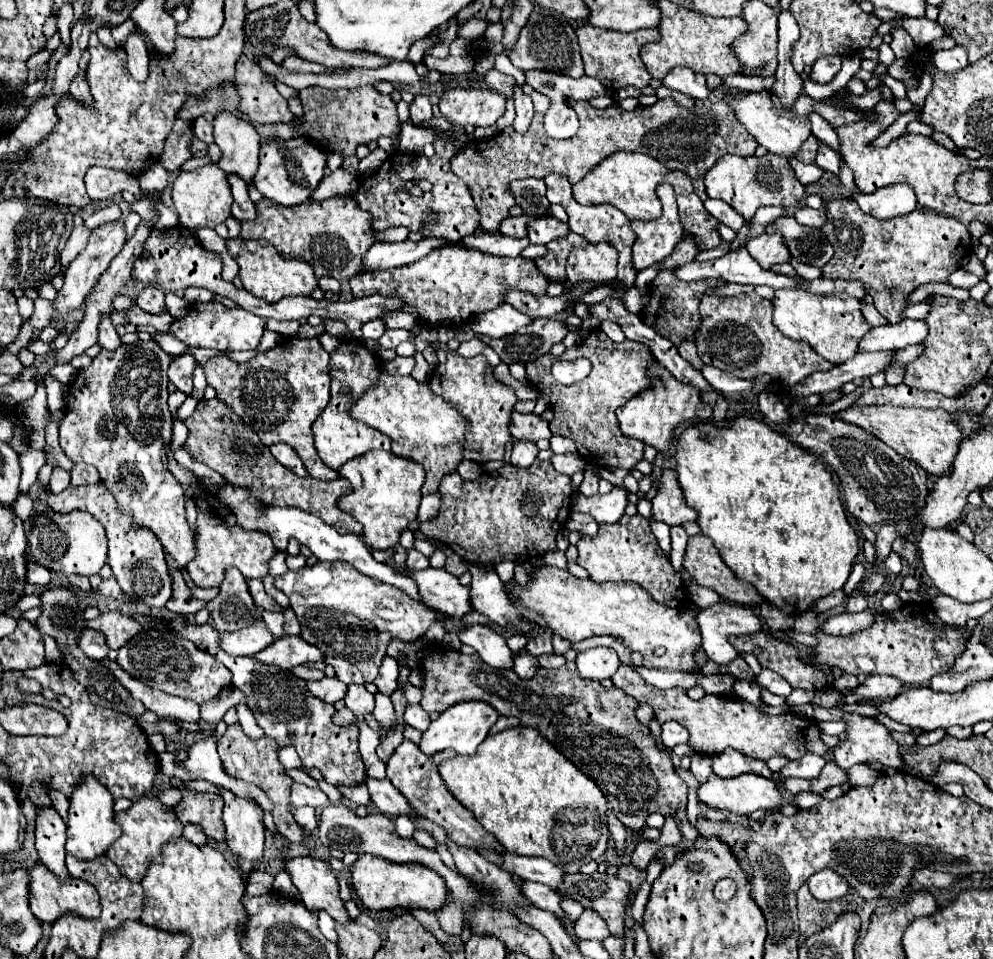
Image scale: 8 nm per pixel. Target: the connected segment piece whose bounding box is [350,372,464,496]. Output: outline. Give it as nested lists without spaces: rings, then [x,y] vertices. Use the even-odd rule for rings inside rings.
[[[382,372],[376,380],[376,384],[372,388],[368,388],[350,408],[350,416],[358,422],[364,422],[380,432],[384,432],[386,436],[392,438],[392,452],[400,458],[418,462],[420,466],[424,466],[426,470],[426,484],[422,486],[422,494],[434,494],[438,492],[440,480],[454,472],[458,468],[458,464],[464,460],[464,418],[452,410],[452,406],[448,406],[448,402],[444,402],[440,396],[436,396],[430,386],[426,382],[418,382],[412,376],[392,376]]]

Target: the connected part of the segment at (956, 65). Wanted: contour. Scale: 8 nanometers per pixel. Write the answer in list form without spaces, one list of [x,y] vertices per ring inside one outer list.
[[[960,46],[952,50],[934,52],[934,66],[938,70],[960,70],[966,64],[968,64],[968,56],[966,56],[966,50]]]

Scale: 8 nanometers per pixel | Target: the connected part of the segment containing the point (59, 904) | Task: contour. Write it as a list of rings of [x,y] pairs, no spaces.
[[[42,862],[28,868],[28,876],[30,876],[28,906],[30,906],[32,914],[36,918],[40,918],[42,924],[52,924],[56,918],[60,918],[66,912],[74,912],[74,914],[80,914],[84,918],[98,918],[100,916],[98,892],[90,882],[74,878],[74,876],[70,876],[68,882],[60,882],[58,876],[54,872],[50,872]]]

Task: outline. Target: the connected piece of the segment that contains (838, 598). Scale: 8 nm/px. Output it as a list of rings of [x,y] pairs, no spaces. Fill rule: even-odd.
[[[838,590],[838,592],[832,592],[832,594],[828,594],[826,598],[822,598],[822,602],[816,606],[814,604],[814,610],[816,612],[826,612],[826,610],[832,610],[832,608],[836,608],[836,606],[840,606],[842,602],[844,602],[844,592],[842,590]]]

